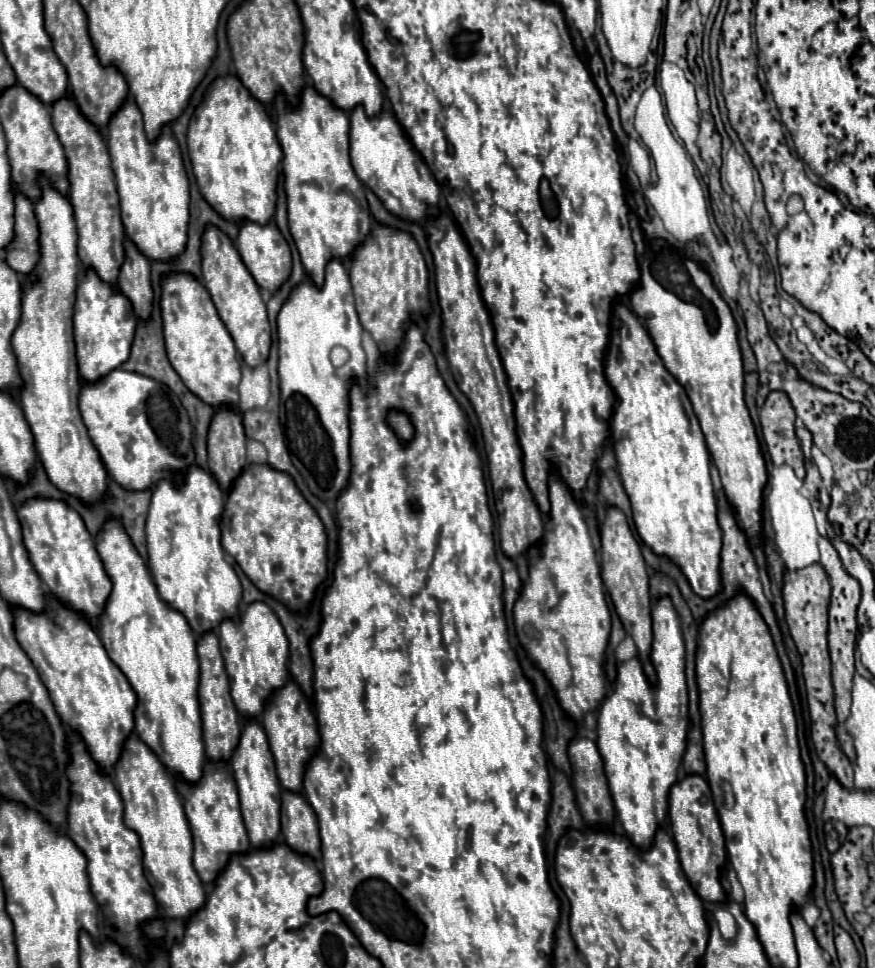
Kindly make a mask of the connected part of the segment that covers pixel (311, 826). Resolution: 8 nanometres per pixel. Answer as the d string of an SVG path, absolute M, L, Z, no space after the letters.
M283 789L281 793L281 835L283 841L311 857L319 857L321 839L317 835L317 815L313 815L313 807L305 795L289 795Z

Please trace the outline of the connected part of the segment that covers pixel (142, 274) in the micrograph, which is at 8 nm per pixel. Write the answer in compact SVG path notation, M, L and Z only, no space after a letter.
M125 237L125 261L119 271L117 285L123 295L127 295L133 303L135 315L141 319L147 319L151 313L151 301L153 301L153 291L151 291L151 267L149 259L137 251L137 245Z

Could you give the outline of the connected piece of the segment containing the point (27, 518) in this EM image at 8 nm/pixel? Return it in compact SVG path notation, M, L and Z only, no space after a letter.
M33 497L25 499L17 507L17 519L21 523L23 545L29 553L29 561L39 573L43 585L49 587L55 599L73 611L83 613L91 625L97 627L97 619L103 613L105 601L111 593L111 579L103 569L103 563L95 551L93 537L85 529L81 515L65 501Z

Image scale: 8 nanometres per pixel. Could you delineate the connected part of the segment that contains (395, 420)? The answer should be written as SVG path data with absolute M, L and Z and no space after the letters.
M391 411L389 413L389 423L391 427L395 429L395 433L403 439L403 441L409 441L413 437L413 425L409 421L409 417L405 413L399 413L399 411Z

